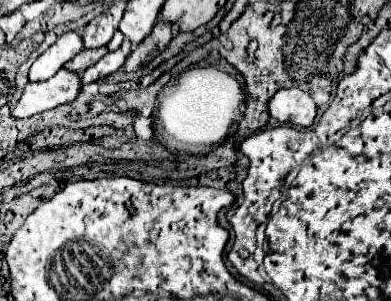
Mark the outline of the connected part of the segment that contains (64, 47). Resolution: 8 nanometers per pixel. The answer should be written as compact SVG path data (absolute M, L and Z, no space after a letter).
M77 31L63 33L45 53L41 53L29 69L29 81L43 81L53 77L67 61L71 61L83 49L83 39Z

